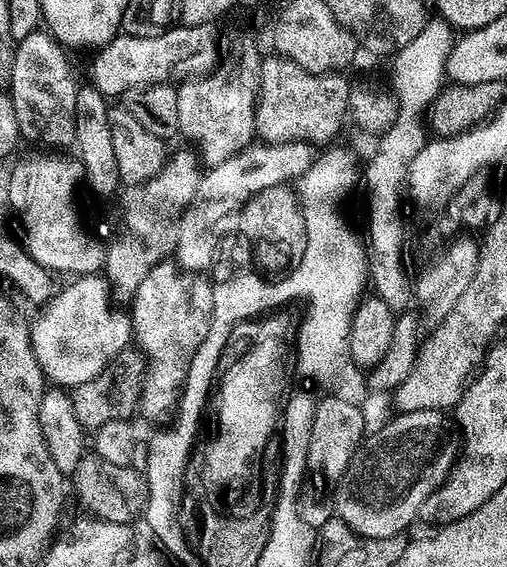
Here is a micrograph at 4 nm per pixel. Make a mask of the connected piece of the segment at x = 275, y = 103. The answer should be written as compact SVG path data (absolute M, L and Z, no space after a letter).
M271 54L259 66L259 101L255 104L255 131L265 144L323 144L327 146L348 119L350 86L343 74L318 76L301 70L292 60Z

